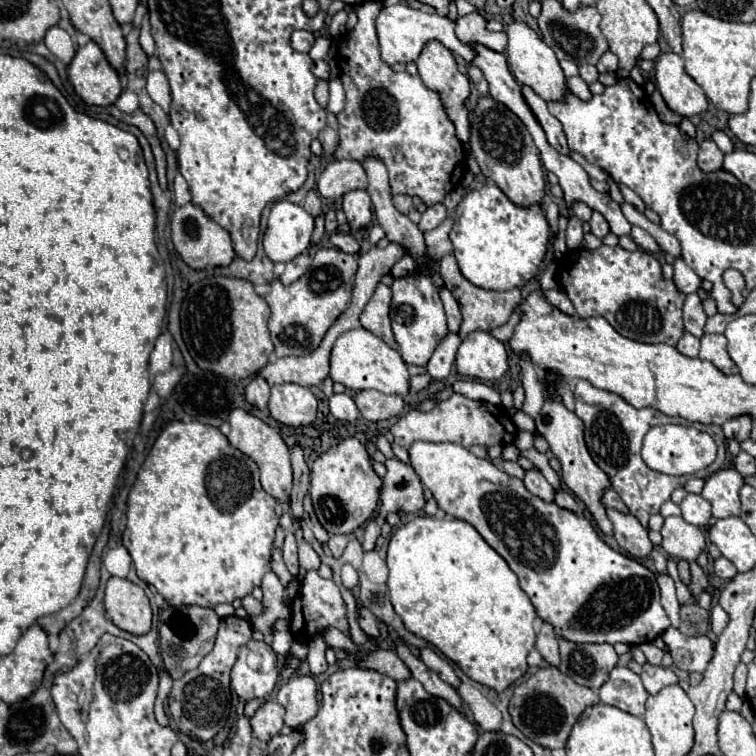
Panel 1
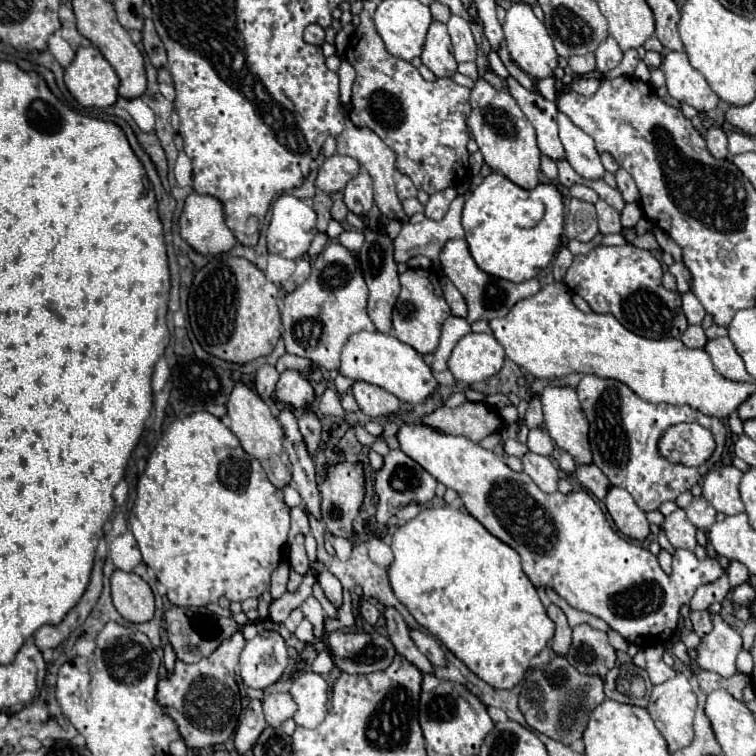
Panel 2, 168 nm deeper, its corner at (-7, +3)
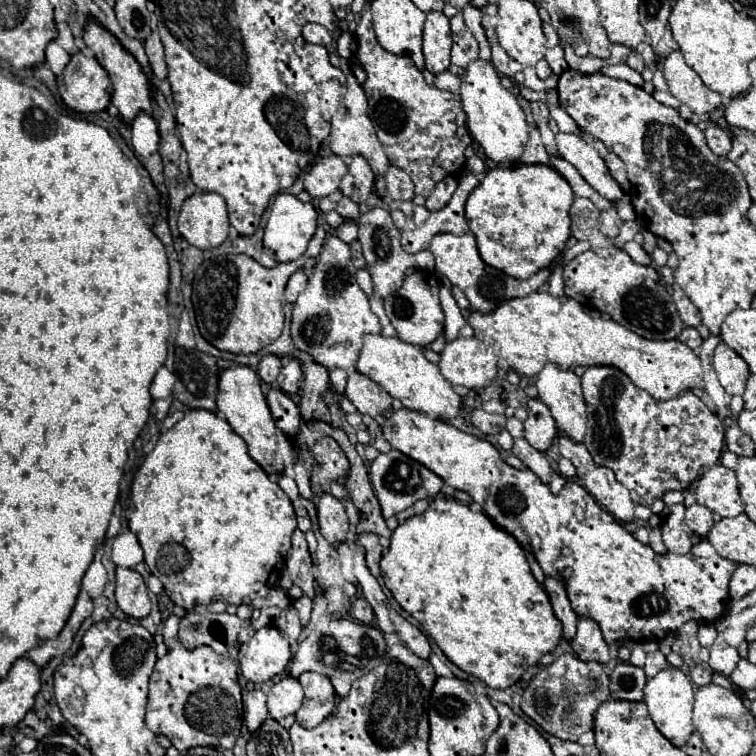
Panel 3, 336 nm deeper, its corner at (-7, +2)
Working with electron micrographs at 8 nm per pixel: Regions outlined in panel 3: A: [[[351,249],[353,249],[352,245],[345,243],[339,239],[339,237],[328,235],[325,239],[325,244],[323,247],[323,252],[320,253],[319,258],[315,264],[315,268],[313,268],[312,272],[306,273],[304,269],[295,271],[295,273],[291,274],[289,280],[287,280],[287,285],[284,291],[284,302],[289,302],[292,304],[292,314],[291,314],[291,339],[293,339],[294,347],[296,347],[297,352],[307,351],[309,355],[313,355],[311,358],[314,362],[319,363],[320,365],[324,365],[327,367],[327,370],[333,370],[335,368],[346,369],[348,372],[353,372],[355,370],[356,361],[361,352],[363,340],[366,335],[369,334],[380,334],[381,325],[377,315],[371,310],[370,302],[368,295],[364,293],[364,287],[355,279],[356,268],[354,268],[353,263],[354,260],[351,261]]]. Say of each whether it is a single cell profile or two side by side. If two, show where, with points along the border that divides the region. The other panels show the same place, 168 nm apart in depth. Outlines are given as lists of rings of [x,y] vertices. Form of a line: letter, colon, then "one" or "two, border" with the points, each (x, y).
A: two, border (307, 273), (305, 286), (298, 293), (293, 304)

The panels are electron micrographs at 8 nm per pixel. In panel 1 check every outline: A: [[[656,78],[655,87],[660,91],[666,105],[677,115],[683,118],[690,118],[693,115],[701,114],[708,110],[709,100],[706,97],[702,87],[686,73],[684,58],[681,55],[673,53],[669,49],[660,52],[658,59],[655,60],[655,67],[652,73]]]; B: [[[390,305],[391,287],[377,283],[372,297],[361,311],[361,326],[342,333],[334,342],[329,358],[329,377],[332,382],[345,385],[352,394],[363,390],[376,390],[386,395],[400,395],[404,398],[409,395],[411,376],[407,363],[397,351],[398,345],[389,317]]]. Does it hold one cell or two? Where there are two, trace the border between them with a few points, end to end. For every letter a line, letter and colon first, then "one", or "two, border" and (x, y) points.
A: one
B: two, border (360, 326), (376, 334), (396, 349)

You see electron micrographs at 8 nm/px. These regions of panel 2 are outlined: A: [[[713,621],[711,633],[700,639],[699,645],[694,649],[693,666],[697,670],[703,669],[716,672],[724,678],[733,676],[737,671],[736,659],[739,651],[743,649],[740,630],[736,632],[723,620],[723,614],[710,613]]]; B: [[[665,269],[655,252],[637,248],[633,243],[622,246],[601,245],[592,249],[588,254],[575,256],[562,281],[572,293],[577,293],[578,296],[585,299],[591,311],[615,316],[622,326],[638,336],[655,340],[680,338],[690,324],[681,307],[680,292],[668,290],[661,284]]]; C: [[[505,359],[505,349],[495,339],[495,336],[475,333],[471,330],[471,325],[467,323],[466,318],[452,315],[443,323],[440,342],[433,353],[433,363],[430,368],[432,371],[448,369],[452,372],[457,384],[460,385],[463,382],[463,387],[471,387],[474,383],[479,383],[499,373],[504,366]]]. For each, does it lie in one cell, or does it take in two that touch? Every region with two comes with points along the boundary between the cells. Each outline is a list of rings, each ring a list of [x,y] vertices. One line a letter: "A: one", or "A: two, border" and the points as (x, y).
A: one
B: one
C: two, border (471, 331), (451, 350), (447, 360), (448, 368)

